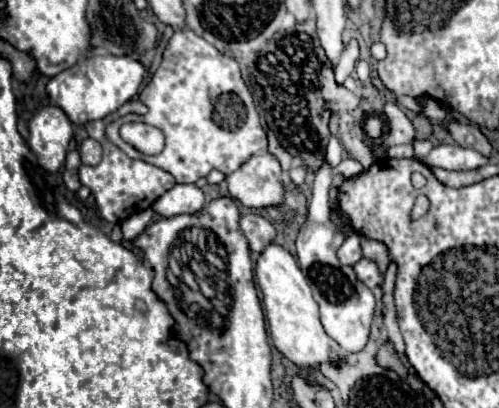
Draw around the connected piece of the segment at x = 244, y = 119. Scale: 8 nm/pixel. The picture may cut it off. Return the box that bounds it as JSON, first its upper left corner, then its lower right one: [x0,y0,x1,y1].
[105,29,267,183]

